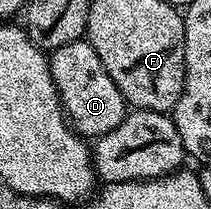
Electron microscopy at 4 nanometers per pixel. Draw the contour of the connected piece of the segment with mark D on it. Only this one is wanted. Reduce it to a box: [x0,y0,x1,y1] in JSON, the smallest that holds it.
[49,38,129,138]

